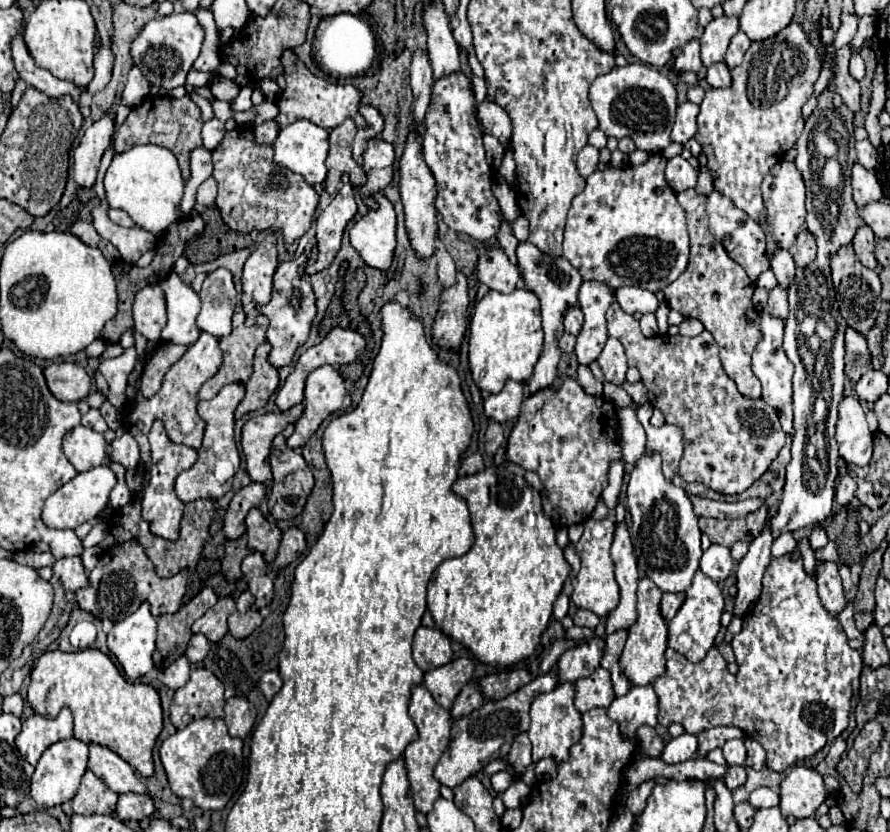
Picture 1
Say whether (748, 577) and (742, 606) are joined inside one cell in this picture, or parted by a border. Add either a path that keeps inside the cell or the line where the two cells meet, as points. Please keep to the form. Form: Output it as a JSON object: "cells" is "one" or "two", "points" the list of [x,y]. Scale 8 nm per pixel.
{"cells":"one","points":[[749,592]]}

